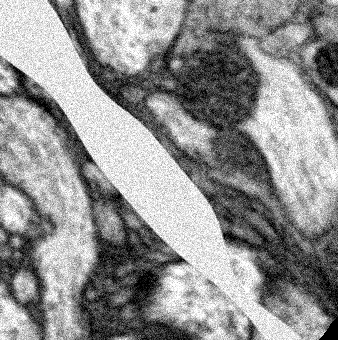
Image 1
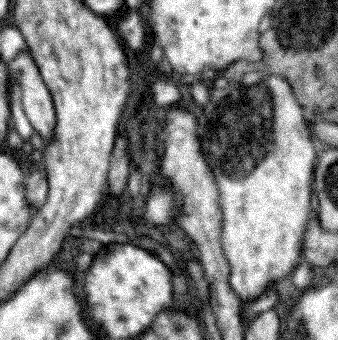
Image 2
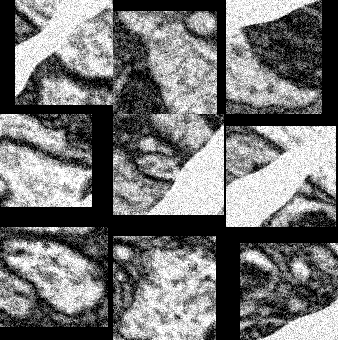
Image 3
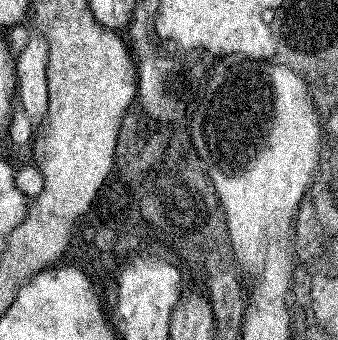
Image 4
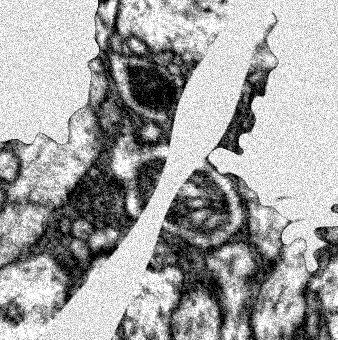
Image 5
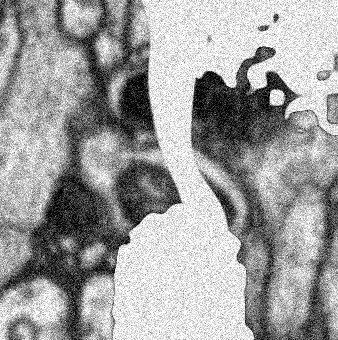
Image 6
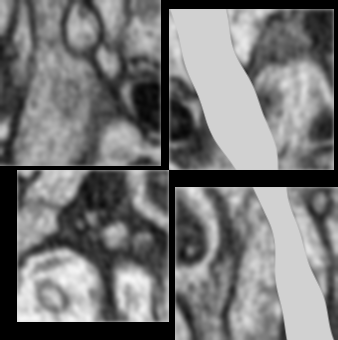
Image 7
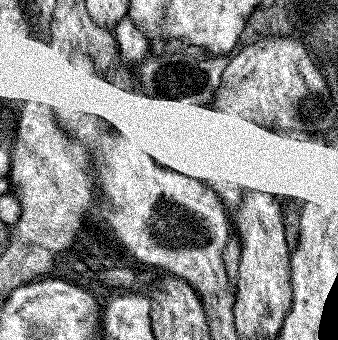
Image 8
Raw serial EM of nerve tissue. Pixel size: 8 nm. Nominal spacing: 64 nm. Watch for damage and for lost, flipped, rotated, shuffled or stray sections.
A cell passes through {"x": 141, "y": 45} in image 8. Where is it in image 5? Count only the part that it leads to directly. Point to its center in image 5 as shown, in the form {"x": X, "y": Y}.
{"x": 103, "y": 26}

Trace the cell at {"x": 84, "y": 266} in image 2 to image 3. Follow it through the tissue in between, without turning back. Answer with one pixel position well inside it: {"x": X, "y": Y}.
{"x": 94, "y": 252}

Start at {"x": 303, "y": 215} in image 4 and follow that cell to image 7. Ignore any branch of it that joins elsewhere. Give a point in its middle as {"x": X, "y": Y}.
{"x": 320, "y": 203}

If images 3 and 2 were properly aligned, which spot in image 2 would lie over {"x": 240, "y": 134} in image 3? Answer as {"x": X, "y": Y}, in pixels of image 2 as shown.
{"x": 306, "y": 250}

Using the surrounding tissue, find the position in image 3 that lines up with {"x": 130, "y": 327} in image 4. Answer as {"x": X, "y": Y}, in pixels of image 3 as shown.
{"x": 37, "y": 248}

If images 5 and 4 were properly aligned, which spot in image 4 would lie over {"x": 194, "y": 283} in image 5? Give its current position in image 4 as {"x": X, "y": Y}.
{"x": 188, "y": 281}

